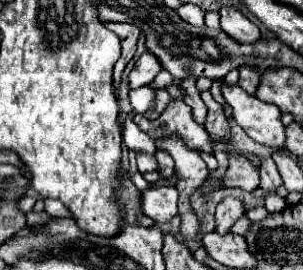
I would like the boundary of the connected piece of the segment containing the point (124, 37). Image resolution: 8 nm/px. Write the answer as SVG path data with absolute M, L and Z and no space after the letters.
M103 23L103 25L105 25L109 31L113 31L115 35L119 35L121 47L123 47L121 57L119 57L119 61L115 63L115 69L113 69L113 87L115 87L115 91L117 91L119 85L121 85L123 69L125 69L125 65L133 59L133 55L135 55L135 47L137 47L137 39L139 39L141 31L139 31L135 25L129 25L129 23Z

